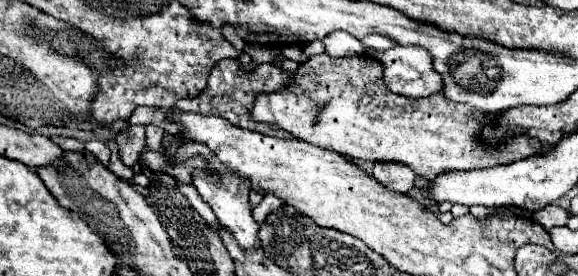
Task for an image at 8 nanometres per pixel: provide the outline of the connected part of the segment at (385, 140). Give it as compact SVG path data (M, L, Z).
M324 52L312 56L292 72L292 82L282 90L256 94L248 112L256 122L274 124L294 138L332 148L342 156L350 156L350 160L394 160L408 164L426 180L446 170L510 164L552 148L552 144L530 142L526 136L512 138L498 148L482 146L476 136L482 124L488 122L486 116L472 112L464 104L452 104L442 94L406 98L390 92L382 80L380 62L368 54L334 58Z

